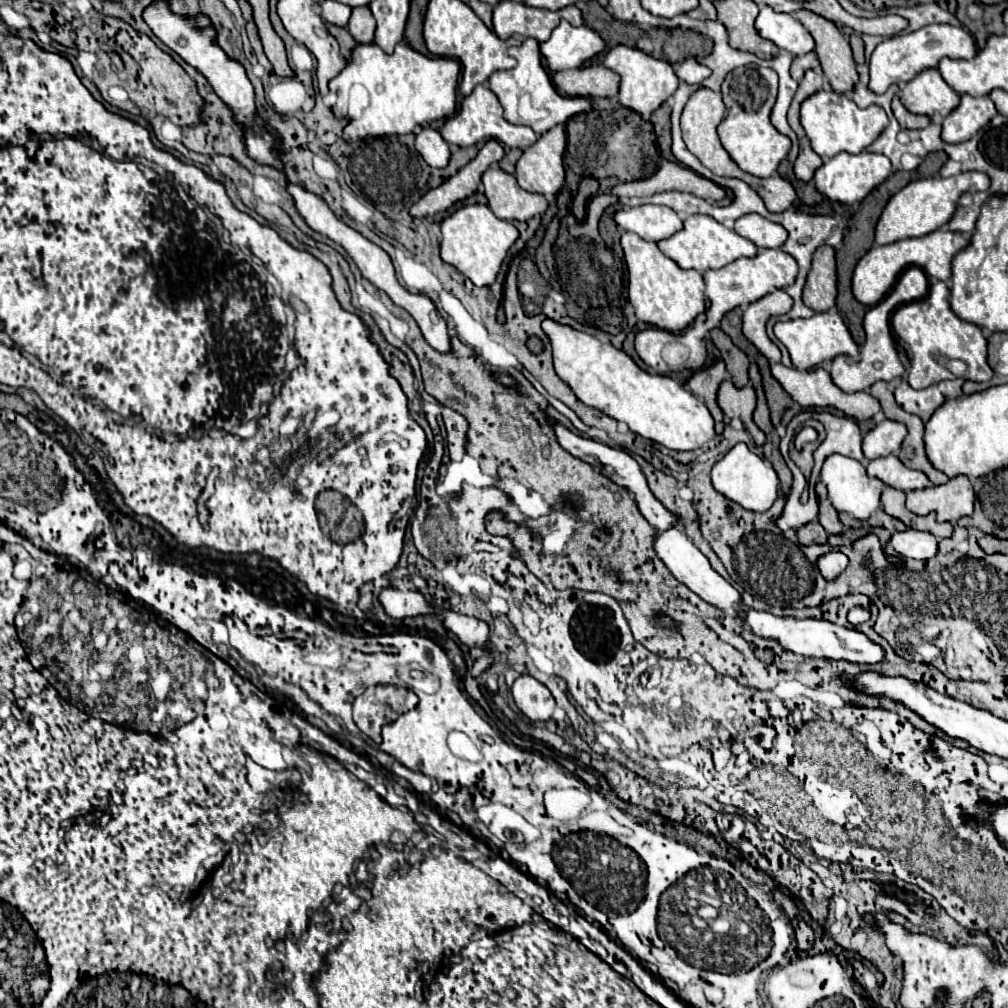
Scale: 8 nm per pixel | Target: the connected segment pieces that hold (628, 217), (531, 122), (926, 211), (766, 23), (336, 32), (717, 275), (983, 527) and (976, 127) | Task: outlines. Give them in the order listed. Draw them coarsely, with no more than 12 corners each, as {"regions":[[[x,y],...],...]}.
{"regions":[[[653,204],[615,214],[621,230],[659,242],[683,230],[671,208]],[[539,42],[491,74],[507,122],[545,134],[587,106],[555,90]],[[969,172],[909,182],[885,206],[877,244],[947,224]],[[761,6],[755,28],[793,56],[815,48],[791,14]],[[329,24],[329,32],[341,44],[341,56],[349,60],[357,46],[347,28]],[[781,248],[707,270],[711,324],[791,286],[797,262]],[[983,508],[971,516],[961,518],[965,528],[979,528],[981,532],[993,532],[995,524],[983,514]],[[963,94],[943,120],[945,142],[971,140],[997,114],[989,96]]]}

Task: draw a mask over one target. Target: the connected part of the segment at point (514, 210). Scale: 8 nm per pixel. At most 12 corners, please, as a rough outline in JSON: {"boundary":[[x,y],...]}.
{"boundary":[[493,164],[483,174],[489,208],[501,220],[529,220],[547,210]]}

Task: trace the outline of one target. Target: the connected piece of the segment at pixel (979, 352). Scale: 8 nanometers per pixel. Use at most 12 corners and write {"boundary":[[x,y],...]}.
{"boundary":[[935,282],[927,298],[898,307],[891,328],[912,354],[907,380],[927,388],[935,354],[967,364],[985,382],[987,340],[949,306]]}

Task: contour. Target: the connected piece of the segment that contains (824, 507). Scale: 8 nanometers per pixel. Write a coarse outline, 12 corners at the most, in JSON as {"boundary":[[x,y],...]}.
{"boundary":[[823,482],[815,486],[819,522],[827,534],[843,534],[837,510]]}

